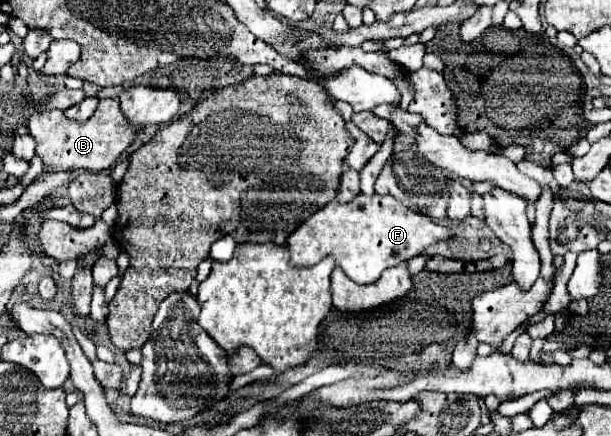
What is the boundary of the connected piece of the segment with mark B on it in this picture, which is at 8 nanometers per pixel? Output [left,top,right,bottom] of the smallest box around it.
[28,99,134,171]

